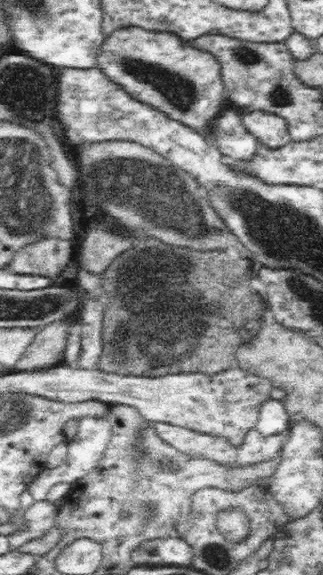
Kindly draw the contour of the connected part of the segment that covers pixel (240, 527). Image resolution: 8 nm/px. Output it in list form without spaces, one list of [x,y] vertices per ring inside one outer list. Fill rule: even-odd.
[[[228,507],[220,511],[215,520],[220,535],[231,544],[239,544],[247,540],[252,533],[251,519],[240,507]]]

